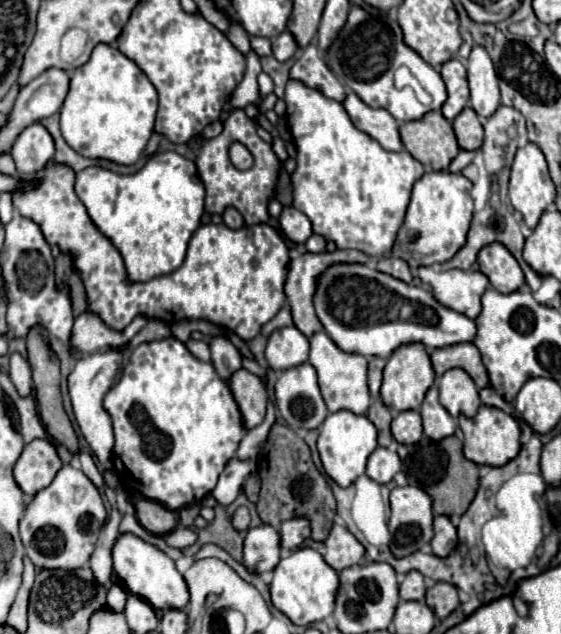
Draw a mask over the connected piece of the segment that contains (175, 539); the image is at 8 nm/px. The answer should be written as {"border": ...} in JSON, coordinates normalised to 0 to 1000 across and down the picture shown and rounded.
{"border":[[[316,830],[312,836],[305,836],[305,839],[294,842],[294,845],[301,845],[301,852],[294,849],[298,861],[308,861],[308,864],[330,864],[330,861],[340,861],[340,858],[351,852],[351,842],[348,842],[344,836],[326,833],[326,830]]]}

